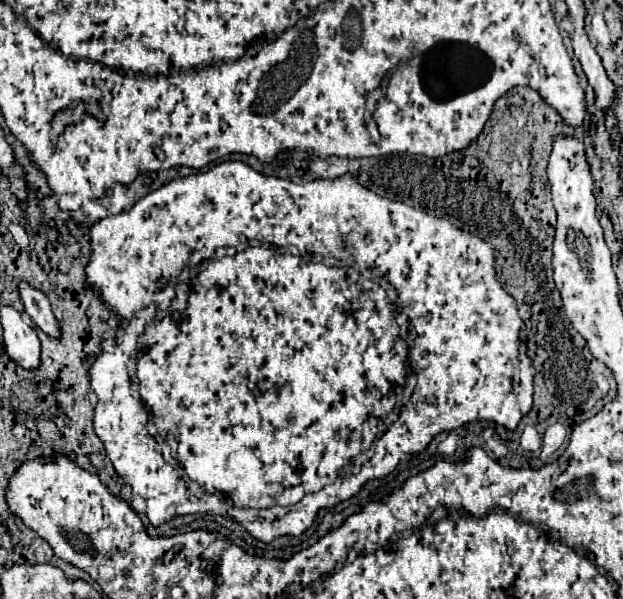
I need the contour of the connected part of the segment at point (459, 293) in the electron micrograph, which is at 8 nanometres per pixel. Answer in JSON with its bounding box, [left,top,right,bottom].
[85,162,535,544]

